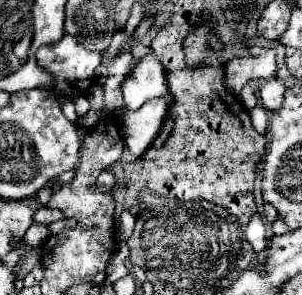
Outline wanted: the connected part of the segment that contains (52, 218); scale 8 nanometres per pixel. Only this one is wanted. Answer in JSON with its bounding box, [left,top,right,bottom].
[35,206,63,224]

